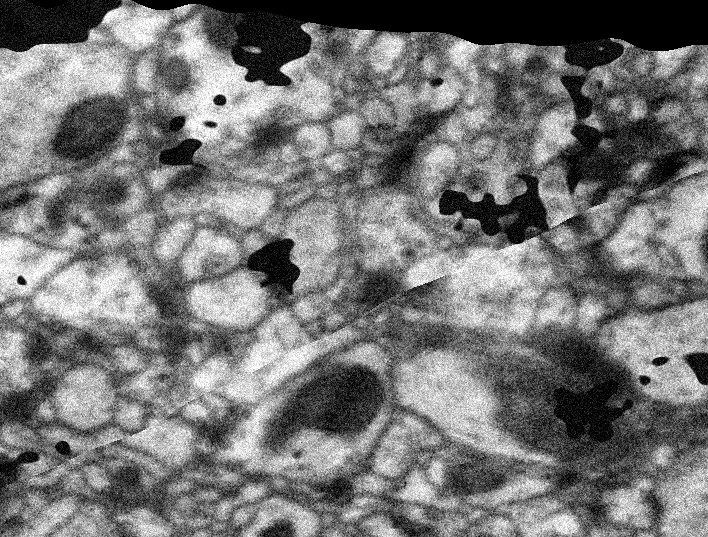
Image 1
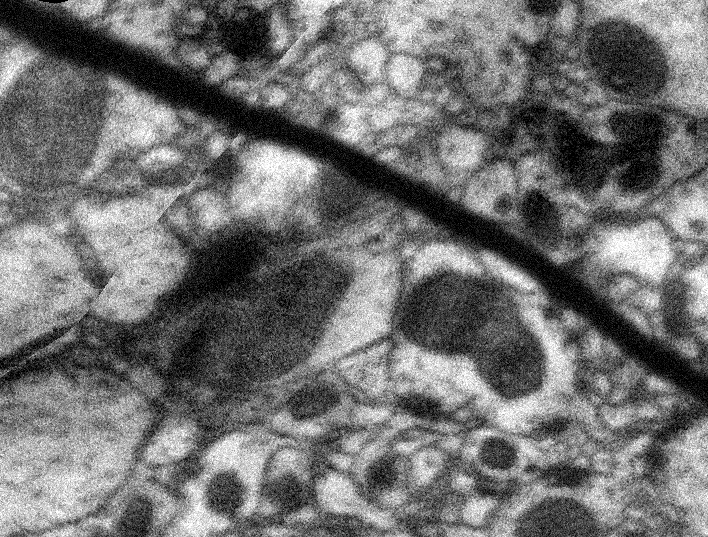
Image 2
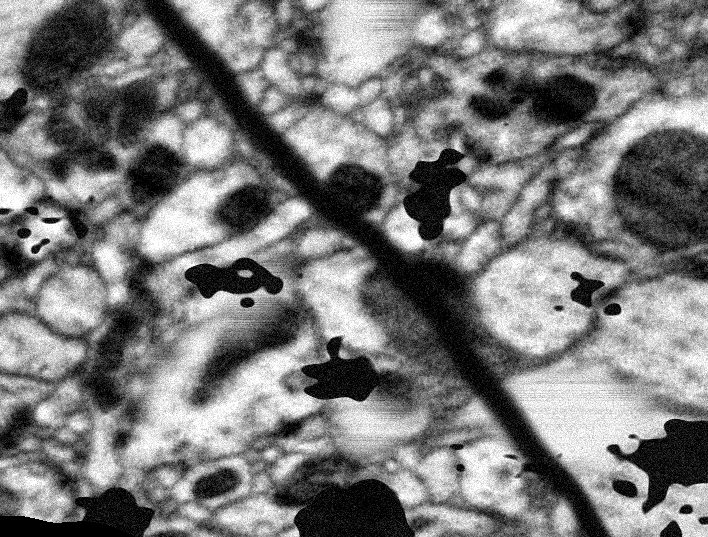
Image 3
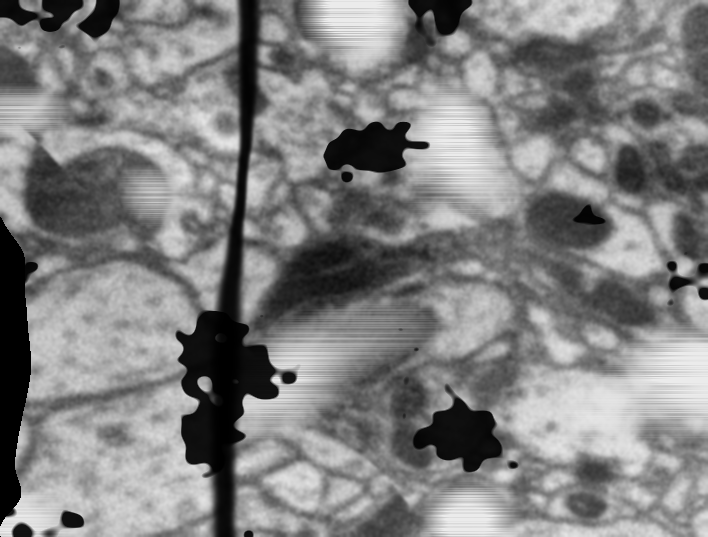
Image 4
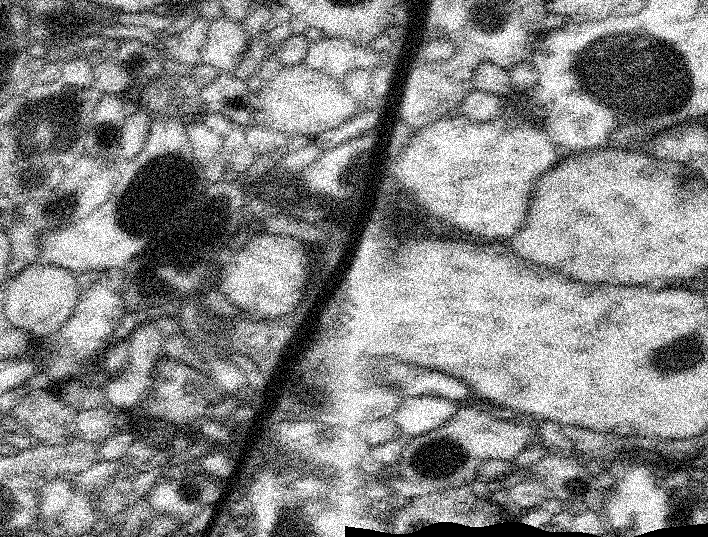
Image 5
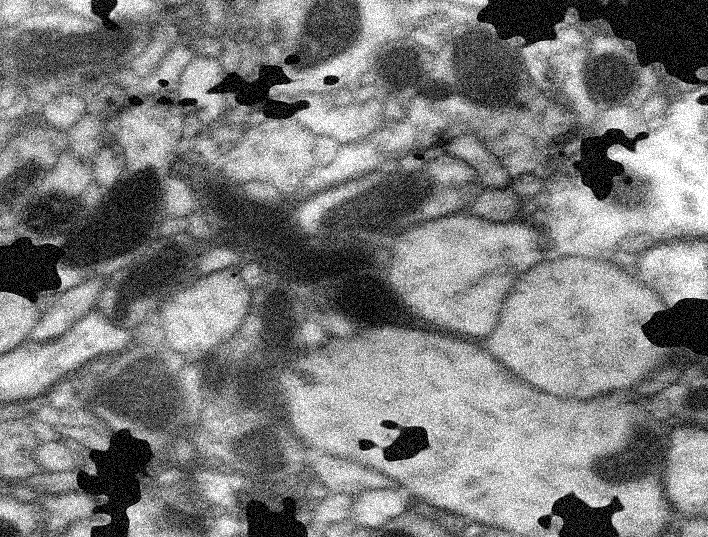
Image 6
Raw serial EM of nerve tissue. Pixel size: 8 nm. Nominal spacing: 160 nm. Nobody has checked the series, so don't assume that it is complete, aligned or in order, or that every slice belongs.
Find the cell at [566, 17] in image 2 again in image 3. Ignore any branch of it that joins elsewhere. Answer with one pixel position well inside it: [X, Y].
[143, 40]

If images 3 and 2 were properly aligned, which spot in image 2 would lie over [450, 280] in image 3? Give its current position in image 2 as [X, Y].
[231, 230]

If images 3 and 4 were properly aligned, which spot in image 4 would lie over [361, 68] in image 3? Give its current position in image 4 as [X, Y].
[352, 62]

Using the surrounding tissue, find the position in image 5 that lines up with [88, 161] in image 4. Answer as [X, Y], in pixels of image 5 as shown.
[649, 33]

